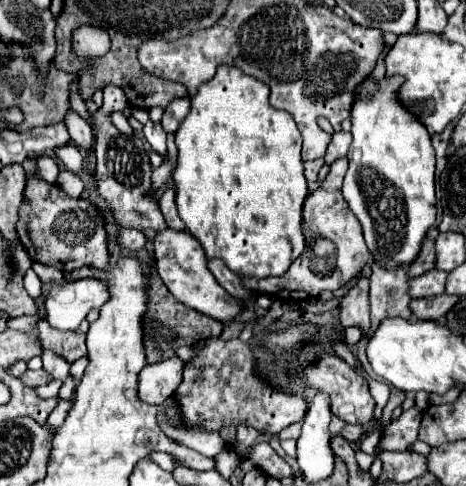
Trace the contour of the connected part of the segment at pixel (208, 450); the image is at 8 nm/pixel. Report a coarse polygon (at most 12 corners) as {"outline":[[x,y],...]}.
{"outline":[[160,408],[162,432],[184,446],[214,458],[226,444],[204,428],[174,430]]}

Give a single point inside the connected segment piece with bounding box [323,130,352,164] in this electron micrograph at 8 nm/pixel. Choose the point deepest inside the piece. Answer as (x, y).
(340, 143)

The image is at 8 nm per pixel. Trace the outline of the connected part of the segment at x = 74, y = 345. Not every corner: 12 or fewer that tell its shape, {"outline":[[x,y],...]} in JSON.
{"outline":[[38,328],[44,348],[68,362],[86,356],[86,334]]}

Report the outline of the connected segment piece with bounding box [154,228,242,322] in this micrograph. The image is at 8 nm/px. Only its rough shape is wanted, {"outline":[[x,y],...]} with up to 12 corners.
{"outline":[[186,230],[156,232],[168,290],[210,318],[234,320],[238,302],[206,270]]}

